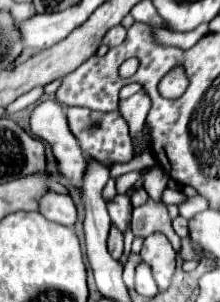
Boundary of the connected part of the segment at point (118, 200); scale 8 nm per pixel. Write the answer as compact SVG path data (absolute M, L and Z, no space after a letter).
M126 194L116 195L113 200L107 200L107 210L109 210L111 222L121 232L125 232L125 228L129 224L129 200L127 200Z

